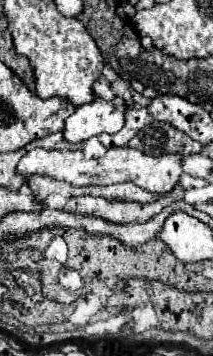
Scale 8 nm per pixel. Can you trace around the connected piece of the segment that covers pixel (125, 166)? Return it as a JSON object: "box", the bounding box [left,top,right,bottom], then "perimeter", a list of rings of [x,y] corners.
{"box":[18,147,184,193],"perimeter":[[[110,147],[102,159],[84,159],[82,151],[56,151],[56,149],[32,149],[22,157],[18,171],[26,175],[50,175],[54,179],[68,181],[72,185],[112,185],[130,181],[150,193],[168,193],[178,183],[182,175],[184,157],[178,153],[166,153],[160,157],[144,155],[132,147]]]}

